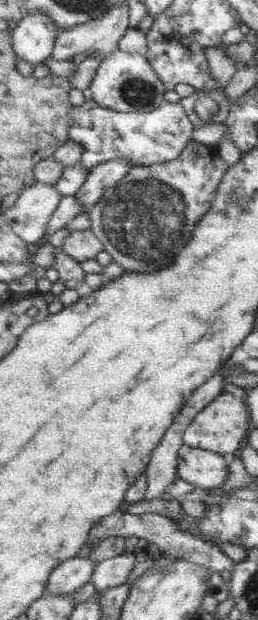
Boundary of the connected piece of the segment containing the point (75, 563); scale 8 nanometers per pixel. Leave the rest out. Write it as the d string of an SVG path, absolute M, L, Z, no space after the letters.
M91 557L69 559L58 566L50 580L49 593L52 595L75 595L94 579L96 561Z

